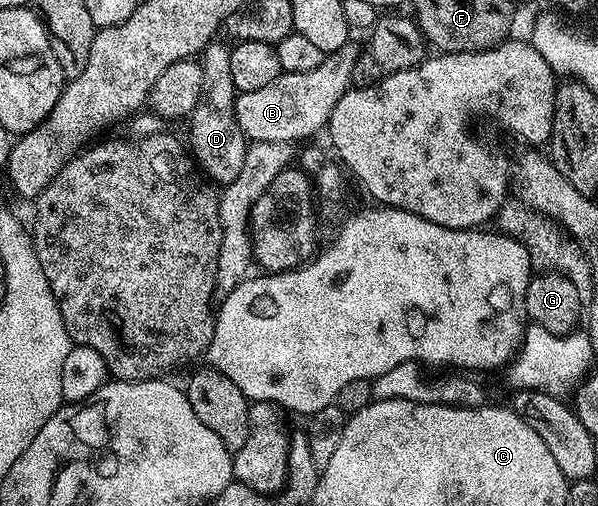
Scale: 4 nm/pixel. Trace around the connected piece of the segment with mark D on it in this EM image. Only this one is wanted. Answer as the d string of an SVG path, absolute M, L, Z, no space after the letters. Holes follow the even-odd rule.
M211 41L201 53L199 60L202 66L201 98L189 117L191 124L187 142L200 171L216 185L225 186L241 174L249 142L236 120L235 97L237 93L229 67L232 47L220 42ZM217 51L219 58L215 58Z

